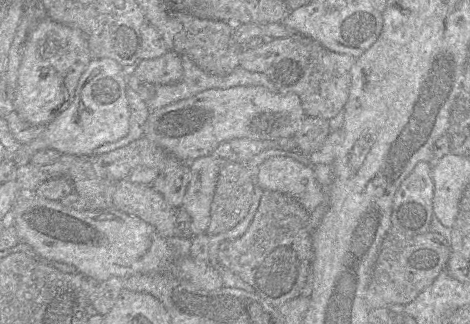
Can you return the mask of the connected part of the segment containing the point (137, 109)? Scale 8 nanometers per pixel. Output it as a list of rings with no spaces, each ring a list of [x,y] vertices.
[[[127,87],[127,98],[130,108],[128,133],[114,142],[106,143],[96,148],[95,154],[107,153],[126,146],[145,135],[145,125],[151,112],[150,104],[147,104],[133,88]]]

